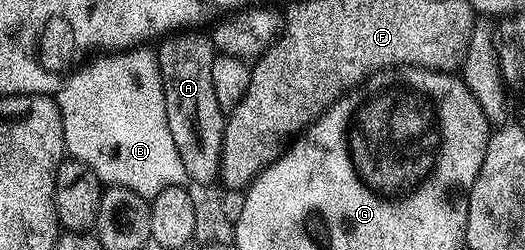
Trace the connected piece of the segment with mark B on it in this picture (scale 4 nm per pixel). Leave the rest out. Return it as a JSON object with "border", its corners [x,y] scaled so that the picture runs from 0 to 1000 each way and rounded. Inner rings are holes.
{"border":[[[278,184],[253,188],[240,204],[213,204],[202,224],[206,236],[168,232],[164,240],[164,248],[168,244],[166,256],[160,248],[156,260],[145,264],[118,320],[109,368],[109,408],[116,452],[116,484],[120,488],[120,580],[126,616],[133,632],[166,652],[170,676],[177,676],[177,692],[185,692],[190,732],[215,748],[236,748],[253,772],[261,772],[270,796],[286,804],[293,796],[299,772],[307,772],[307,756],[350,744],[358,728],[358,712],[352,692],[352,656],[345,648],[345,612],[337,612],[337,580],[330,580],[330,532],[322,532],[322,484],[314,468],[314,372],[310,368],[310,328],[303,288],[303,244],[293,200],[280,200],[288,196]]]}

